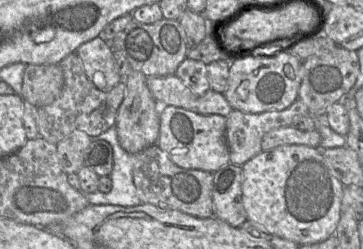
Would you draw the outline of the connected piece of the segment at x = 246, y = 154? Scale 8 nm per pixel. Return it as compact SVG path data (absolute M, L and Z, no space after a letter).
M299 98L283 110L247 113L233 109L226 117L226 141L229 149L230 163L239 166L244 165L262 151L262 138L267 132L283 126L292 126L296 116L315 116L319 118L321 115L313 115L306 104Z

